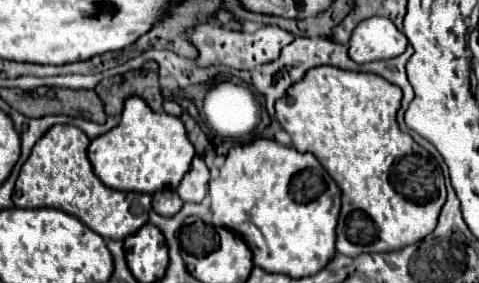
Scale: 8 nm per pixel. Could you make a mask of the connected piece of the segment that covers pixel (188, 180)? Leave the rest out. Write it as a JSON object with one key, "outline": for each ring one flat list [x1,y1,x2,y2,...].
{"outline":[[194,157,190,171,184,175,178,187,180,199,190,201,190,203,202,203,202,199,208,193,208,181,210,181,210,171,206,163,200,157]]}

